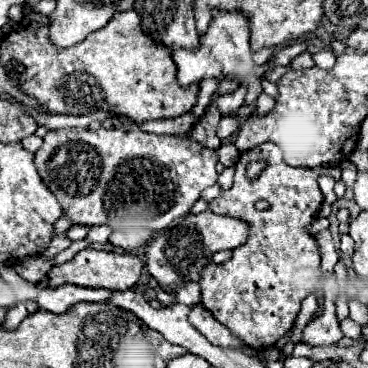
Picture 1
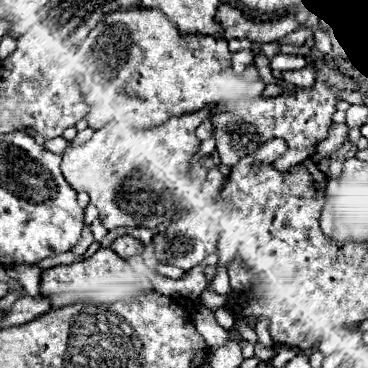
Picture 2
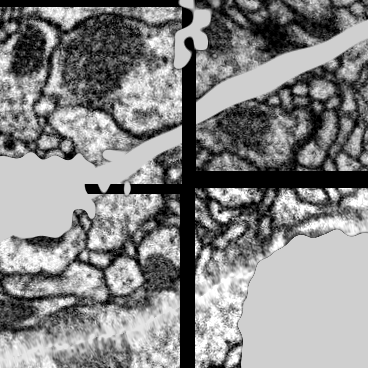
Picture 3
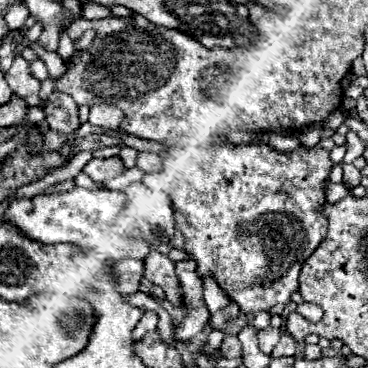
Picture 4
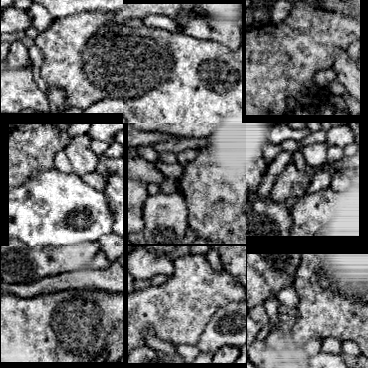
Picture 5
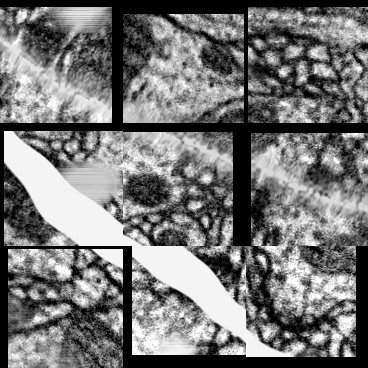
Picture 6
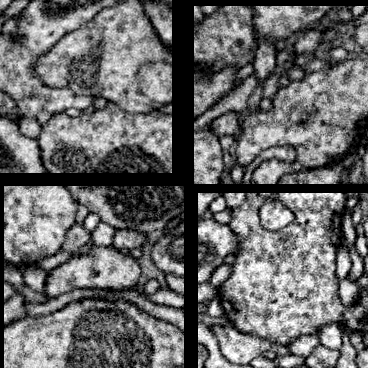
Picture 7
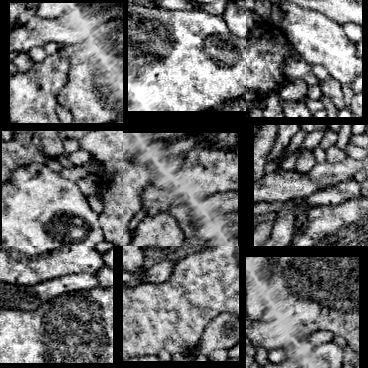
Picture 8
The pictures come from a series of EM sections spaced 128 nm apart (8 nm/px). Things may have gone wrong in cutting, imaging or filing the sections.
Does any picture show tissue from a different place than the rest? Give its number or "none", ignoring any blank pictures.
none

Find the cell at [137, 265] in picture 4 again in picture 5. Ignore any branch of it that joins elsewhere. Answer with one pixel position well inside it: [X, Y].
[114, 279]

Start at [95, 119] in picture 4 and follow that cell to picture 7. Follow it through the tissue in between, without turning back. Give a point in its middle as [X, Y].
[120, 164]

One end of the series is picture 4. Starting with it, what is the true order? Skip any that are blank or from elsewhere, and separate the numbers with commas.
4, 5, 8, 3, 6, 2, 7, 1

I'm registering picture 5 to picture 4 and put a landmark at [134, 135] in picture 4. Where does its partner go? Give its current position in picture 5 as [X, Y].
[142, 129]

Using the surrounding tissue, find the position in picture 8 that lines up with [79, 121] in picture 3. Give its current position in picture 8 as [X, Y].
[100, 136]

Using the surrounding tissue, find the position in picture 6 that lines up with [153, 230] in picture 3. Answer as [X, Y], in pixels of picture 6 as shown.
[160, 206]

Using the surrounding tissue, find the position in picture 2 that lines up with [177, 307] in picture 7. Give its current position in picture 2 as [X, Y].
[177, 310]

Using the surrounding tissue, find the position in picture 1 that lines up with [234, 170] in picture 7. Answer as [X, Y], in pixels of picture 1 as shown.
[225, 165]

